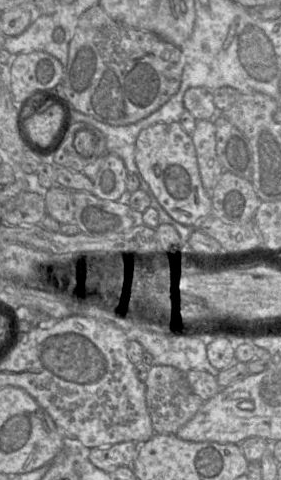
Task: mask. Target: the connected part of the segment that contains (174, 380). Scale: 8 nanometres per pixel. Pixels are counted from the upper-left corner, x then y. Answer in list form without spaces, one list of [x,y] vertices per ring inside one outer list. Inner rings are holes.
[[[152,365],[144,383],[146,405],[151,418],[152,427],[156,434],[176,434],[180,427],[194,417],[204,403],[204,401],[192,391],[187,381],[186,373],[173,366]]]

